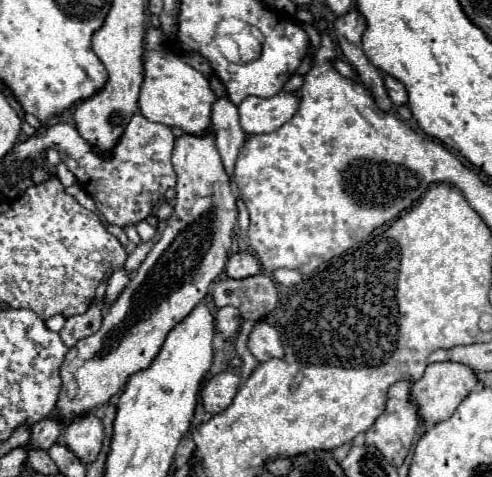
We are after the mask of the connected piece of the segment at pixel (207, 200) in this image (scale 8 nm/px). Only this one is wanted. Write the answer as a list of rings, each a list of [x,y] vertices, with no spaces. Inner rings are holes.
[[[185,133],[177,137],[171,161],[177,173],[173,215],[161,239],[131,275],[129,285],[103,315],[101,329],[69,349],[59,371],[63,389],[57,401],[57,415],[63,419],[71,421],[81,413],[93,411],[97,405],[109,403],[131,375],[147,369],[167,333],[205,299],[209,285],[219,277],[229,259],[227,253],[237,223],[237,199],[215,147],[215,133]],[[71,381],[75,381],[73,391],[67,389]]]

